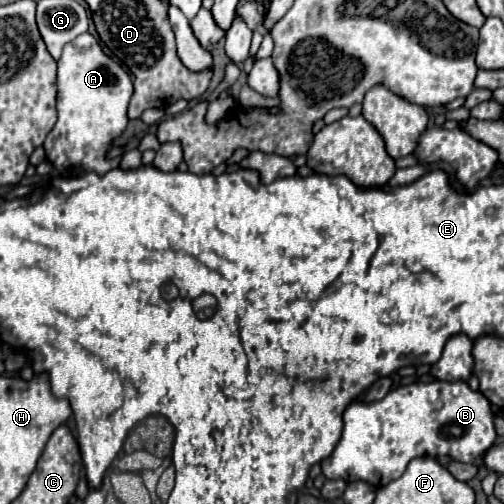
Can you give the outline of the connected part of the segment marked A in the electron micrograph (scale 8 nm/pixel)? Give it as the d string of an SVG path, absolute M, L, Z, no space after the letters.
M83 33L69 41L57 61L57 123L43 143L47 161L59 173L71 171L71 167L83 167L83 171L95 173L115 169L115 165L107 161L107 151L129 123L127 105L131 95L131 75L101 49L91 33Z

